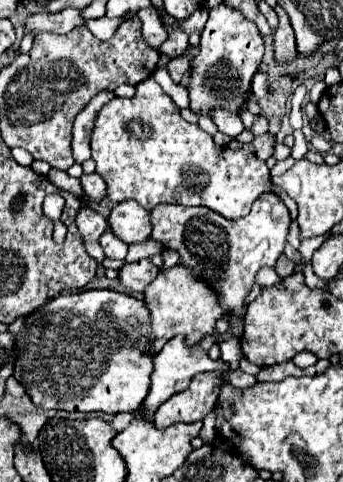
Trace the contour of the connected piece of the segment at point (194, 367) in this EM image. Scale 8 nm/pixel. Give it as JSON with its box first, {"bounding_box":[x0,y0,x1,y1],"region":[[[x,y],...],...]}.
{"bounding_box":[132,335,228,419],"region":[[[178,335],[174,337],[172,341],[168,341],[162,351],[154,357],[154,371],[152,371],[152,377],[150,377],[150,391],[146,395],[146,399],[142,401],[142,405],[132,413],[134,417],[146,417],[150,419],[150,415],[164,403],[168,401],[172,395],[184,391],[190,383],[190,379],[198,373],[204,373],[204,371],[227,371],[228,364],[222,359],[212,360],[208,357],[208,353],[200,347],[200,345],[194,345],[194,347],[188,347],[184,343],[184,337]]]}

